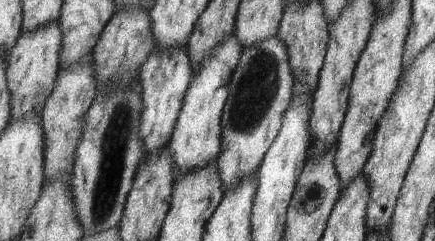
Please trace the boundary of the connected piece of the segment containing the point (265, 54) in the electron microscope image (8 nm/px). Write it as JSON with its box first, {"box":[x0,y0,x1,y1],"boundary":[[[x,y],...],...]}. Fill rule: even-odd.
{"box":[217,37,296,196],"boundary":[[[280,37],[260,40],[252,48],[243,51],[241,63],[229,81],[229,98],[222,115],[222,150],[217,161],[224,196],[230,190],[238,190],[246,178],[258,178],[262,162],[276,142],[284,115],[290,108],[294,80],[296,78],[290,66],[290,54]]]}

